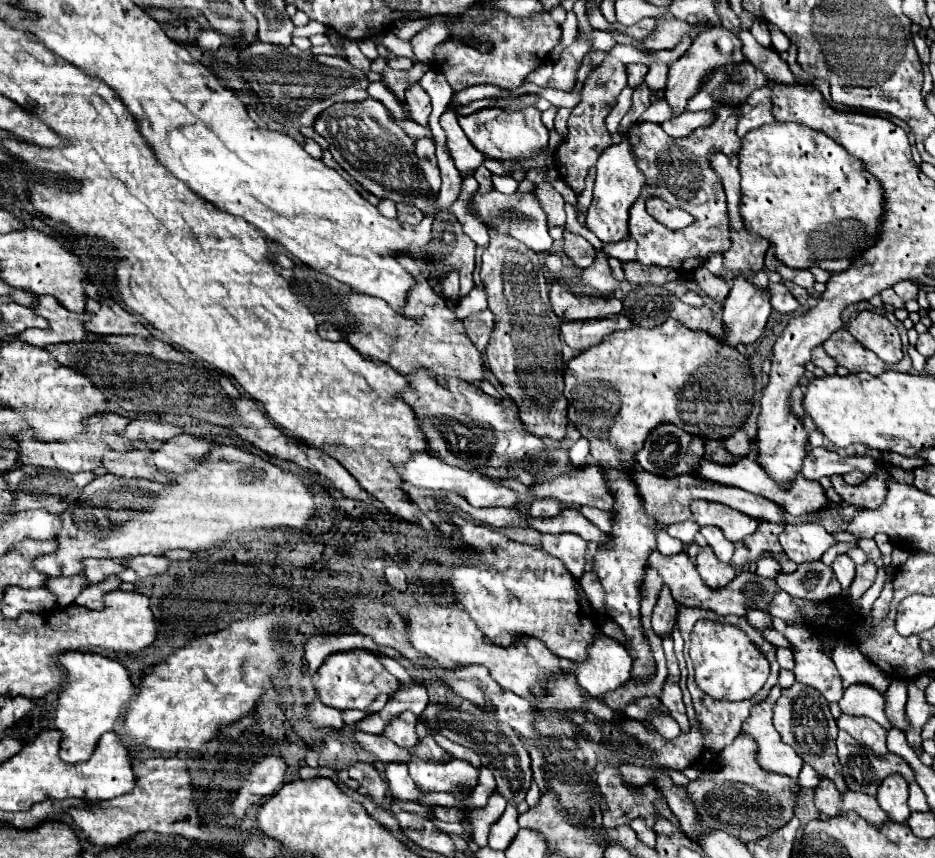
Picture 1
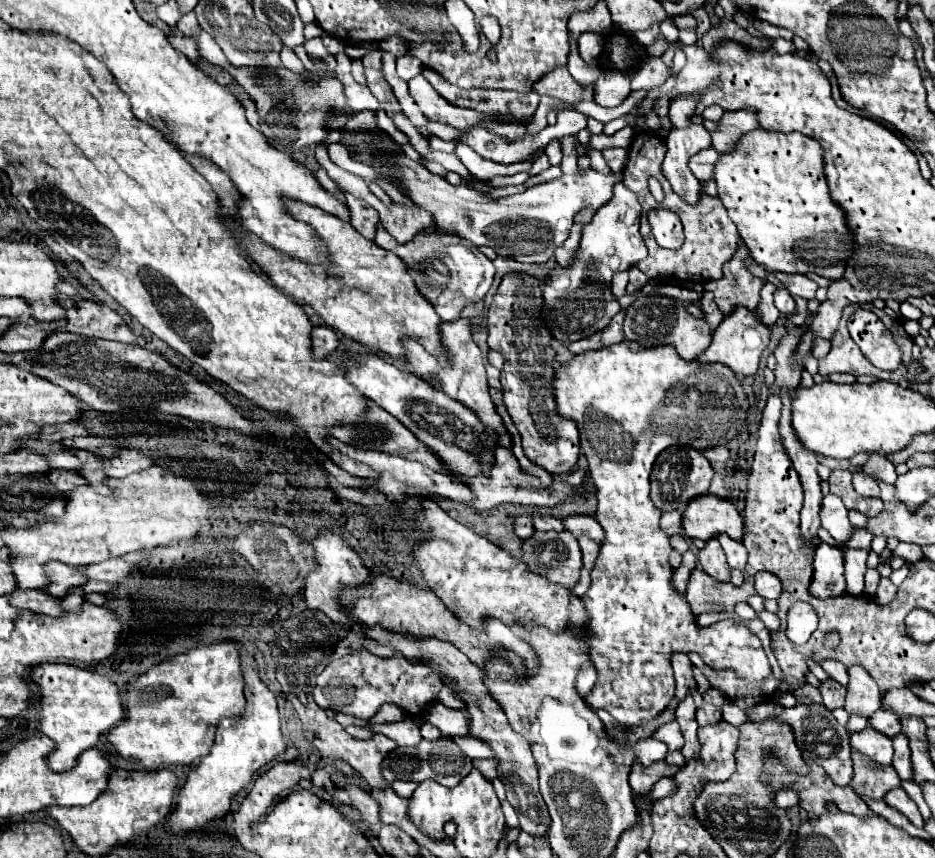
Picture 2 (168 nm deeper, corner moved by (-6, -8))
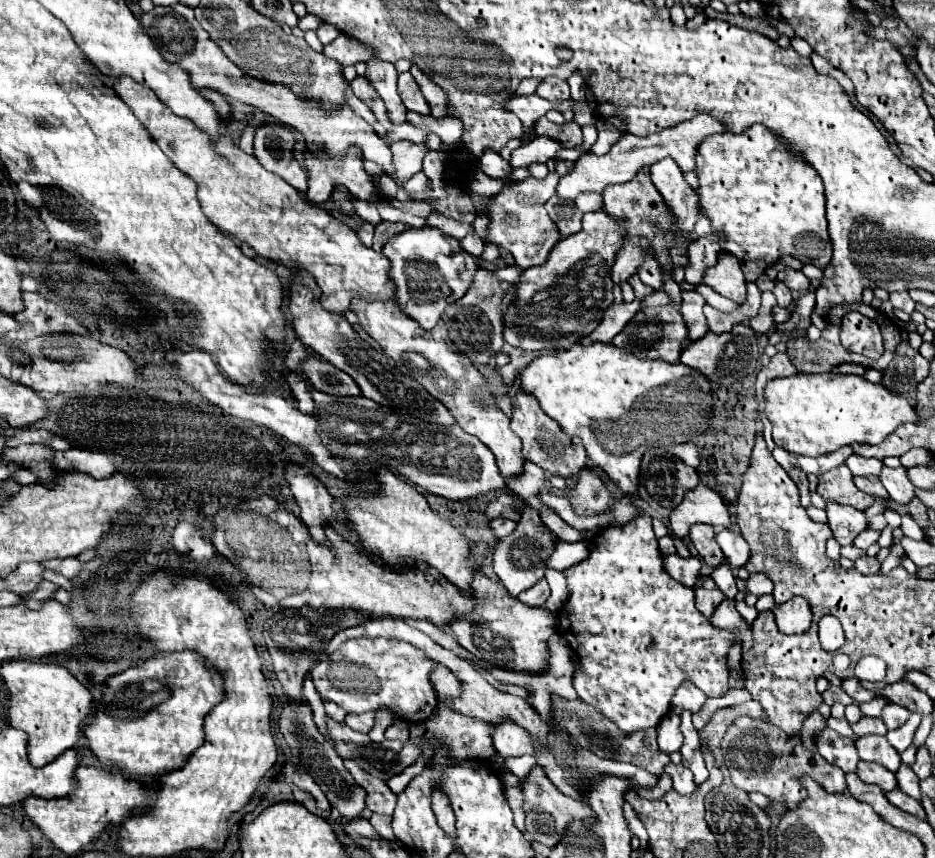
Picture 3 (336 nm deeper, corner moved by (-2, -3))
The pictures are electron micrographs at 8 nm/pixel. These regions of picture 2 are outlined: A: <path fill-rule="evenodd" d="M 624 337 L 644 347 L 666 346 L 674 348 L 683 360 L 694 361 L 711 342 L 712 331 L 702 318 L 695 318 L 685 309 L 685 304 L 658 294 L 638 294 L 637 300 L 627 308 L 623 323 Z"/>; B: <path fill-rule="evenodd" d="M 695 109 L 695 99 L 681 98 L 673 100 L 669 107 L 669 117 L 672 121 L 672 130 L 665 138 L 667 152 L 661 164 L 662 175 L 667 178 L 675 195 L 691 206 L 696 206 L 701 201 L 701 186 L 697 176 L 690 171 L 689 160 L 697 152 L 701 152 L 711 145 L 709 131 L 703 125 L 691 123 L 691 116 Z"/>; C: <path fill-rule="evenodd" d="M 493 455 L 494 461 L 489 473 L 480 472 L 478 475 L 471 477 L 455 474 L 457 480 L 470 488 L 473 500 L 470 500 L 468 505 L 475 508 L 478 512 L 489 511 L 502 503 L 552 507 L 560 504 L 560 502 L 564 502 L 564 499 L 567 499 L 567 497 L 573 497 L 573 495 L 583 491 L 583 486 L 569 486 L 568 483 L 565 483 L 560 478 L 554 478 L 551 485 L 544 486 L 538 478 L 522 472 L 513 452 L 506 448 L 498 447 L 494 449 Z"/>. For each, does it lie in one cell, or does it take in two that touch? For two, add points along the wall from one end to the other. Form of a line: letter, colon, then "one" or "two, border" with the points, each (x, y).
A: one
B: one
C: one

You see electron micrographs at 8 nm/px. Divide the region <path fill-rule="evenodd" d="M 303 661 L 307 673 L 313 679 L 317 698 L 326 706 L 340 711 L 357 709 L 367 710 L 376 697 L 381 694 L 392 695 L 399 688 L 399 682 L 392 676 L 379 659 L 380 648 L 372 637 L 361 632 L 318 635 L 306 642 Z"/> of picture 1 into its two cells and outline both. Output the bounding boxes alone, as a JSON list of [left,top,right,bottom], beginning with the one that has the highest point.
[[303,632,380,679],[312,649,399,711]]

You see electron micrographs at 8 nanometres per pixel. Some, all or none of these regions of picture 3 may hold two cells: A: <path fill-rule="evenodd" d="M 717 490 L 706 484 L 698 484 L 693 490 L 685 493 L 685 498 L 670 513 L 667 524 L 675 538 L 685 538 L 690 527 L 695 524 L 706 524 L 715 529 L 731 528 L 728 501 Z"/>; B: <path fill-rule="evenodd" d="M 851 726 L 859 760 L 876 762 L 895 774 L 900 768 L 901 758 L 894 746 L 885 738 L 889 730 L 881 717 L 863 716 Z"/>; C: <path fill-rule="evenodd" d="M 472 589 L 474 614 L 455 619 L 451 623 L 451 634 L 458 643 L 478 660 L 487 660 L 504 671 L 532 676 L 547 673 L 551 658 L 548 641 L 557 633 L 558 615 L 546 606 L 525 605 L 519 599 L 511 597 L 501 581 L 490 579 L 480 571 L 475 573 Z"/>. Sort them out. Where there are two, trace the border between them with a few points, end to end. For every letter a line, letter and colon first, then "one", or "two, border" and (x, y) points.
A: one
B: two, border (884, 736), (866, 733), (855, 738)
C: one

